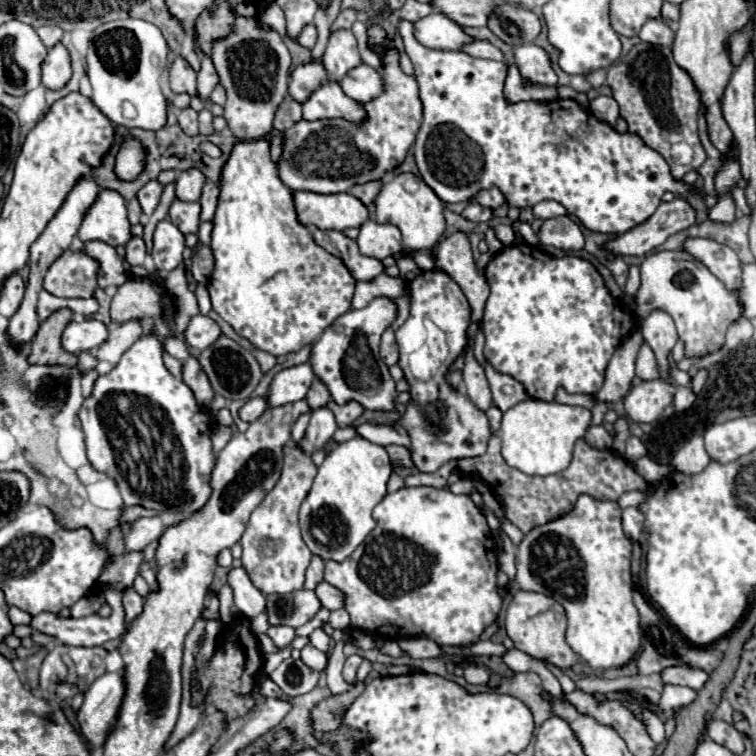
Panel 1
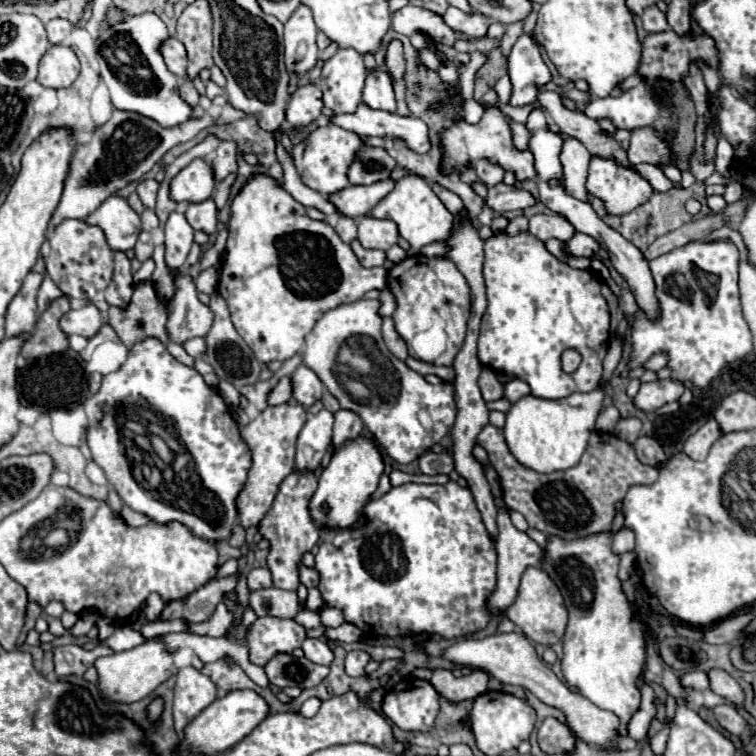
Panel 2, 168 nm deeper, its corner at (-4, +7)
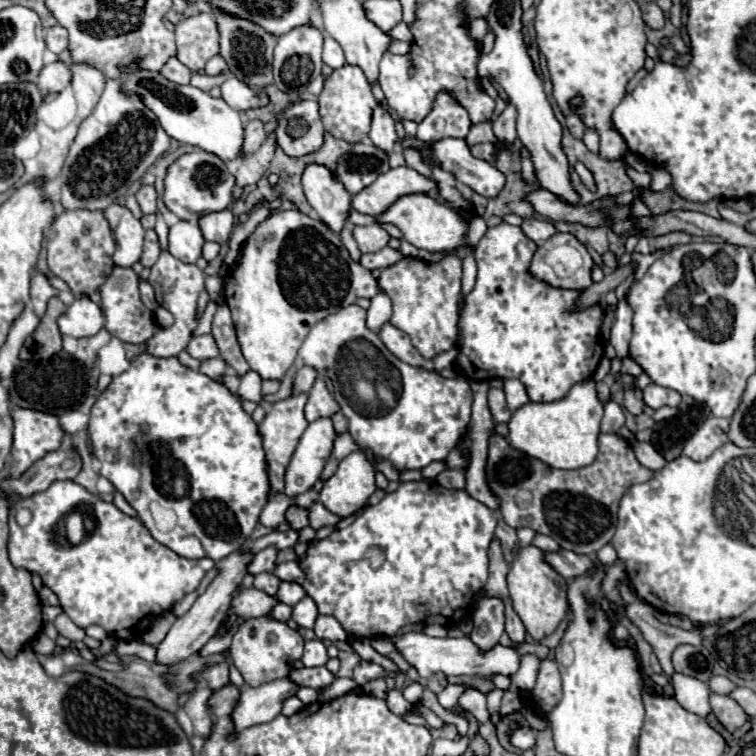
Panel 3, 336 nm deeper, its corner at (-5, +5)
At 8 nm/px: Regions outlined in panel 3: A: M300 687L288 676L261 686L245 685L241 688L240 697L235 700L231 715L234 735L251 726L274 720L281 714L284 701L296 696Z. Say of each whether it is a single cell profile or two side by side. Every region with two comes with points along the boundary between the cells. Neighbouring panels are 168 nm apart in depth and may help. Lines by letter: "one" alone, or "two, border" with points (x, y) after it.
A: one

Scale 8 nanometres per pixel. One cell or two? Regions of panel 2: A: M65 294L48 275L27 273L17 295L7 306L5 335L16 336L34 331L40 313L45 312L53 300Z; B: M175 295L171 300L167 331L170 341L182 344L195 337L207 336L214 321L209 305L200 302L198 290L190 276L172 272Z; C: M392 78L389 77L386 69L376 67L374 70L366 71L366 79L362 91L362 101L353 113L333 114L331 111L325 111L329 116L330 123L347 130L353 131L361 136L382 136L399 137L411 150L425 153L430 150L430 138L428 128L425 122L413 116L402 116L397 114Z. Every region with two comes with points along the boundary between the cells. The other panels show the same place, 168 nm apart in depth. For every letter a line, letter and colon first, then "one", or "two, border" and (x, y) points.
A: two, border (44, 275), (35, 296), (38, 314)
B: one
C: two, border (362, 101), (373, 108), (395, 113)

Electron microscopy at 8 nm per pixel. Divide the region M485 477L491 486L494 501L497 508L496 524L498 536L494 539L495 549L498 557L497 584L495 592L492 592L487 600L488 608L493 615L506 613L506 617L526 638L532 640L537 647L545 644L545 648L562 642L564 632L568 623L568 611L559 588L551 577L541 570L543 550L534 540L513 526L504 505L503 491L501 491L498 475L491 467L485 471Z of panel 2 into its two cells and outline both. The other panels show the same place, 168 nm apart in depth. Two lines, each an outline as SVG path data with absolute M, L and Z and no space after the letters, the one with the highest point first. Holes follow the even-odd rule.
M491 467L485 471L485 477L488 484L491 486L491 493L493 493L494 501L497 508L496 524L498 527L498 536L494 539L495 549L498 557L497 566L497 584L495 592L492 592L489 600L487 600L488 608L493 615L506 612L507 608L516 600L519 593L519 585L522 574L531 566L540 567L541 560L543 560L543 550L534 540L527 536L526 532L521 532L513 526L510 517L506 512L506 505L504 505L503 491L501 491L498 475Z
M531 566L525 570L521 576L516 600L505 613L506 617L520 629L521 633L532 640L537 647L541 647L540 644L545 644L545 648L549 649L550 646L563 640L568 623L567 607L555 582L540 567Z

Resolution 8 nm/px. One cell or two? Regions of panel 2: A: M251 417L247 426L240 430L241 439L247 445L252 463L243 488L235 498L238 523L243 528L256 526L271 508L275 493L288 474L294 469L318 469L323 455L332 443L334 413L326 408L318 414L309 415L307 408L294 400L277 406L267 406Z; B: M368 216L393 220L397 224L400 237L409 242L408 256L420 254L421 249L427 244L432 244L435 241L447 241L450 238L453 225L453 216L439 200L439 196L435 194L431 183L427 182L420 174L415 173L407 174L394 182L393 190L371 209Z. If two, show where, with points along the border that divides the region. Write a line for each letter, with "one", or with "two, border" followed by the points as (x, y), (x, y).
A: two, border (308, 414), (298, 431), (295, 441), (295, 468)
B: one

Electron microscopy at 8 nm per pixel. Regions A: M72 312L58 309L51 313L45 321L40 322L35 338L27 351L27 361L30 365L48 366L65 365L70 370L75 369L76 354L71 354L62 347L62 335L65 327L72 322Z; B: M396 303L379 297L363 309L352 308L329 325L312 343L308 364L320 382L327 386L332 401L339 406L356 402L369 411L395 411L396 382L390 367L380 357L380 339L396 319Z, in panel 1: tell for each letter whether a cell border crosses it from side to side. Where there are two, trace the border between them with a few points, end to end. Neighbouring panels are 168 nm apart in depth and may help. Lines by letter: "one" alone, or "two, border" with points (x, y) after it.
A: one
B: one

